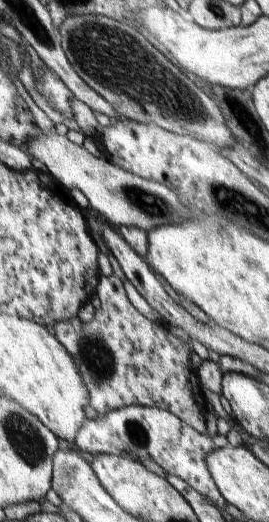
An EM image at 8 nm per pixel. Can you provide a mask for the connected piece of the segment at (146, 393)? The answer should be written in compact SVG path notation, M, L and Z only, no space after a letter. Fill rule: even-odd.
M99 277L97 293L99 297L99 309L95 309L93 319L89 323L79 321L79 317L69 321L57 321L53 325L55 339L63 345L71 361L77 365L79 377L83 381L83 387L87 389L87 403L97 411L97 415L121 409L121 407L155 407L171 411L175 417L179 417L183 423L193 427L197 433L205 435L205 423L207 423L207 399L203 397L203 387L197 379L197 373L191 363L193 349L189 343L173 337L165 325L147 321L125 297L121 279L111 277Z

